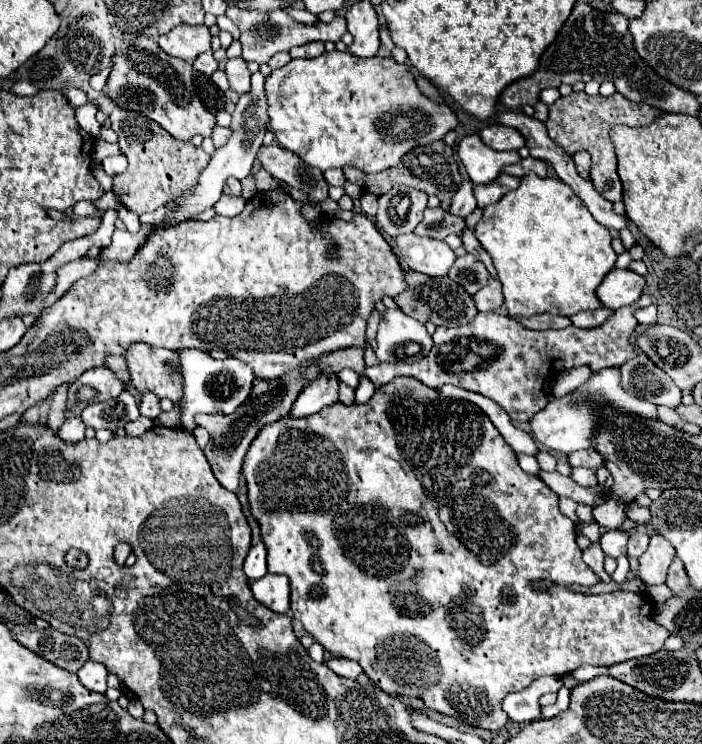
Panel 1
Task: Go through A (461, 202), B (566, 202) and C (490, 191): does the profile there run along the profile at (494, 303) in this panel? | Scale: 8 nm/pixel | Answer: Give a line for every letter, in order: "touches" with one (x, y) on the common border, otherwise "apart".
A: apart
B: touches (501, 289)
C: apart

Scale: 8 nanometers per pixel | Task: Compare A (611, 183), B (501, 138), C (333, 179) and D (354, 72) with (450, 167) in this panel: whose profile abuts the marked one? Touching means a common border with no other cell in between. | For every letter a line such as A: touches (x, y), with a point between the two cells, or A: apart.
A: apart
B: apart
C: touches (344, 175)
D: touches (394, 165)

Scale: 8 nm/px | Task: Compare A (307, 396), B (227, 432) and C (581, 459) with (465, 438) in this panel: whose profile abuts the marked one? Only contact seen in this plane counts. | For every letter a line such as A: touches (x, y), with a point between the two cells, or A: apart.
A: touches (313, 413)
B: touches (256, 435)
C: apart

